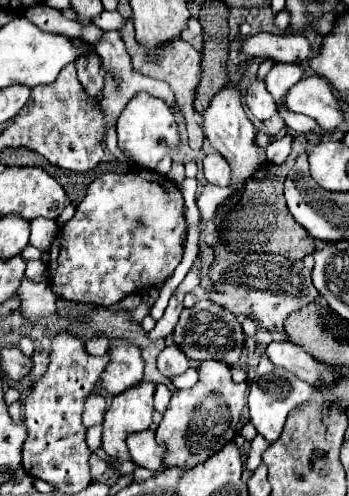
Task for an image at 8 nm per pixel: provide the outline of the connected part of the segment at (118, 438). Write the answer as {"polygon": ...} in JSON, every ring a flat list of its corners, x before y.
{"polygon":[[141,382,135,384,133,388,117,394,109,406,109,410,105,412,105,420,103,420,103,450,119,460,119,466,115,468,115,472,119,474,131,474,135,470,135,462,131,462,127,446,125,446,125,438,131,432,141,432,147,430,151,426,151,414,153,414,153,392,155,392,155,384,153,382]]}

